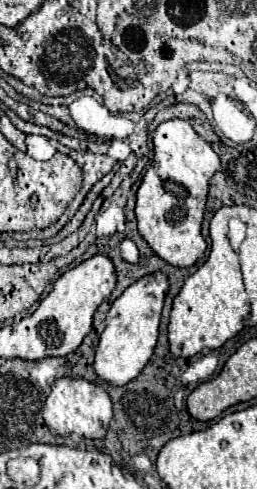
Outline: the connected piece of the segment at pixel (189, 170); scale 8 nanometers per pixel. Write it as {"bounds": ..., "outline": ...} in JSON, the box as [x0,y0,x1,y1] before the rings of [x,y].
{"bounds":[135,119,221,267],"outline":[[[183,119],[161,123],[153,131],[153,147],[155,155],[151,169],[145,173],[137,191],[135,215],[139,233],[167,263],[175,267],[191,267],[205,255],[207,249],[207,243],[201,235],[201,223],[209,179],[221,167],[221,161],[211,145],[201,139]]]}

